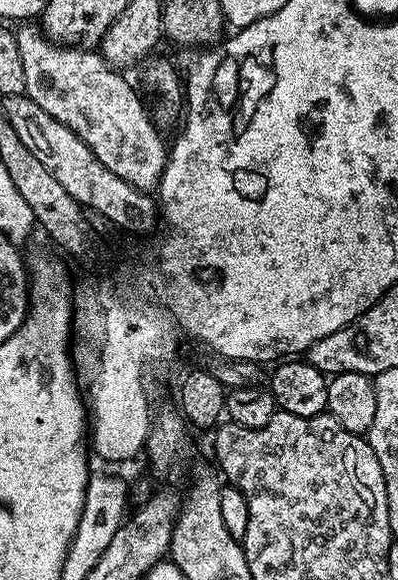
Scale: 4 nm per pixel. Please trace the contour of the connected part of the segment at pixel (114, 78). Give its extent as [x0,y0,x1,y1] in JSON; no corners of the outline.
[16,24,168,190]

